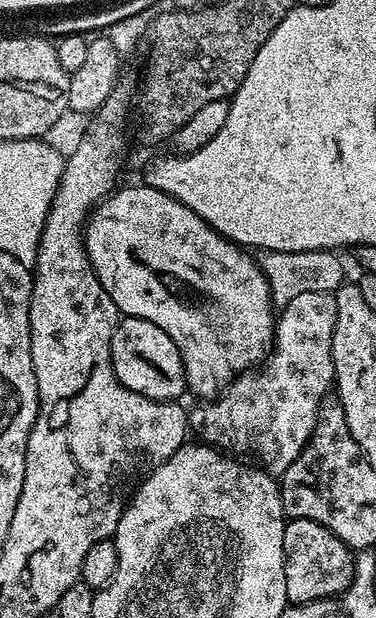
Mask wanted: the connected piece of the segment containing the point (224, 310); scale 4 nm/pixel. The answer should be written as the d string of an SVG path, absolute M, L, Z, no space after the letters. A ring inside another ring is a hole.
M139 183L135 189L121 189L111 193L88 218L84 236L86 238L86 253L90 257L90 268L96 271L104 291L108 291L108 295L112 295L112 303L116 303L119 314L148 319L152 323L156 323L156 327L160 327L160 331L164 331L170 336L172 343L178 348L178 354L182 356L182 372L189 392L191 389L192 392L199 393L202 399L213 399L228 388L235 377L253 370L259 363L265 362L268 354L274 348L276 306L274 298L270 296L266 276L262 274L262 268L259 267L257 260L246 254L249 252L245 248L235 245L233 241L227 241L202 217L196 216L188 207L184 207L179 201L169 197L167 193L161 193L160 190L151 189L142 183Z

